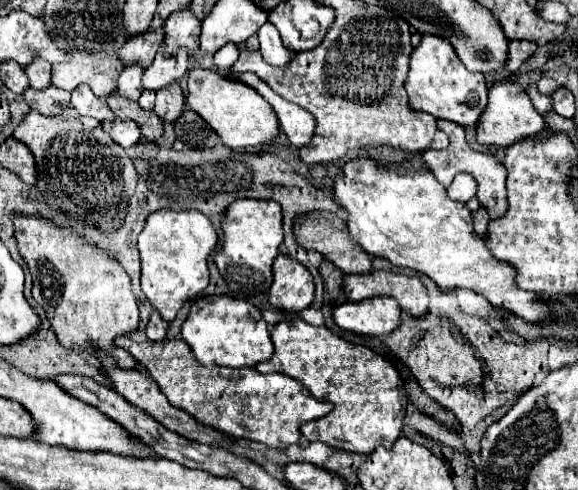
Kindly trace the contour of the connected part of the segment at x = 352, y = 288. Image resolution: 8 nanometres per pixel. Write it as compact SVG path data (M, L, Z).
M380 270L362 276L344 276L344 290L350 300L366 300L372 296L394 298L404 312L414 318L422 318L428 312L428 292L426 286L412 276Z

